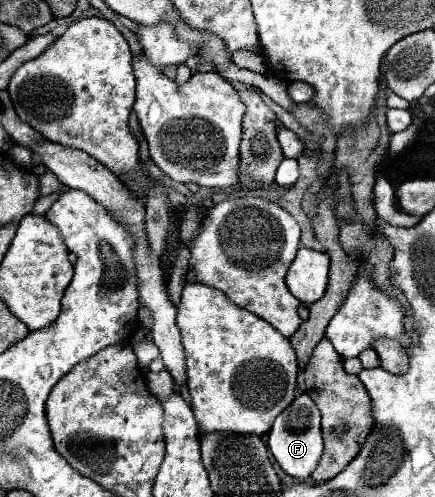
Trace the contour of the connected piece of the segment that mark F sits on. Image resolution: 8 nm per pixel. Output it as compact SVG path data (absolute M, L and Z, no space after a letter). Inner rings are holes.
M309 394L297 396L275 420L269 432L269 450L273 452L279 466L293 478L307 480L315 466L319 464L323 452L323 438L321 438L321 412L317 404L309 398Z

